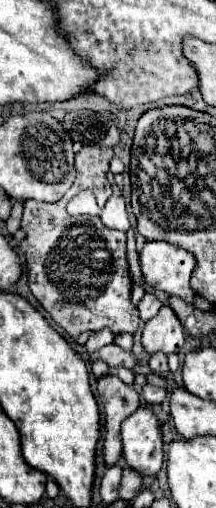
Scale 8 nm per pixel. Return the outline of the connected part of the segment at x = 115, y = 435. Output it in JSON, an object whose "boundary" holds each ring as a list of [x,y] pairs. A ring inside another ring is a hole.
{"boundary":[[[104,376],[98,380],[100,402],[104,408],[104,448],[102,456],[106,466],[120,460],[120,424],[140,408],[140,394],[120,378]]]}

